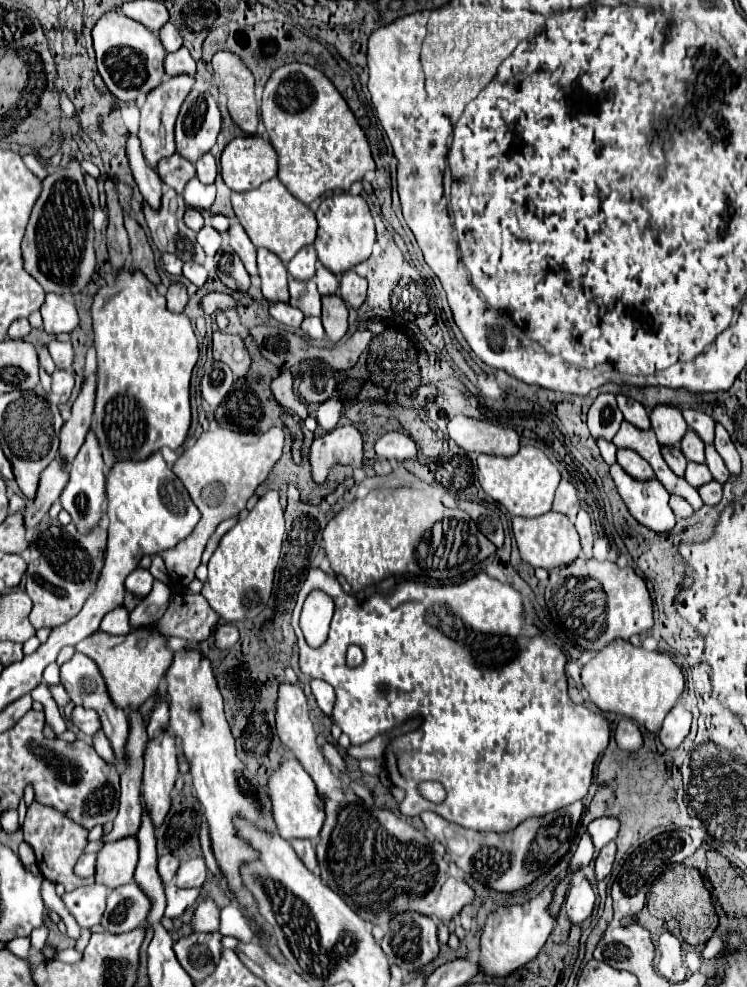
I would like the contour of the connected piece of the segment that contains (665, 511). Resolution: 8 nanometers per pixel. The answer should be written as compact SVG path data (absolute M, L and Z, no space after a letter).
M619 463L611 465L611 477L623 497L629 513L645 527L665 533L675 525L675 515L669 507L669 493L657 481L639 481L621 469Z

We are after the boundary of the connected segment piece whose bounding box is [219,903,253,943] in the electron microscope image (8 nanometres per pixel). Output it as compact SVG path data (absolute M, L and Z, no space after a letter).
M231 903L225 909L221 909L221 925L219 925L221 935L231 935L235 939L243 939L243 943L251 941L251 929L247 923L243 923L243 917L239 915L239 909Z

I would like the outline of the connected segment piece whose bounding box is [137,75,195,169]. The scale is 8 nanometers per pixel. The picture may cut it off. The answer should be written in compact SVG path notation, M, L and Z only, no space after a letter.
M179 75L175 79L165 79L159 87L155 87L155 91L151 91L151 95L147 95L145 105L141 107L141 127L139 127L139 141L141 141L141 149L143 149L143 157L149 163L149 167L157 169L157 163L165 157L171 157L175 153L175 139L173 139L173 127L175 127L175 119L177 113L185 101L185 97L189 95L189 91L193 89L195 79L187 77L187 75Z

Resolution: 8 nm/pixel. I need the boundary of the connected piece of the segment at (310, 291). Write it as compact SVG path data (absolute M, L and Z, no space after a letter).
M289 279L289 293L291 293L291 305L301 309L305 315L321 315L321 295L317 291L317 283L313 279L309 281L297 281Z

